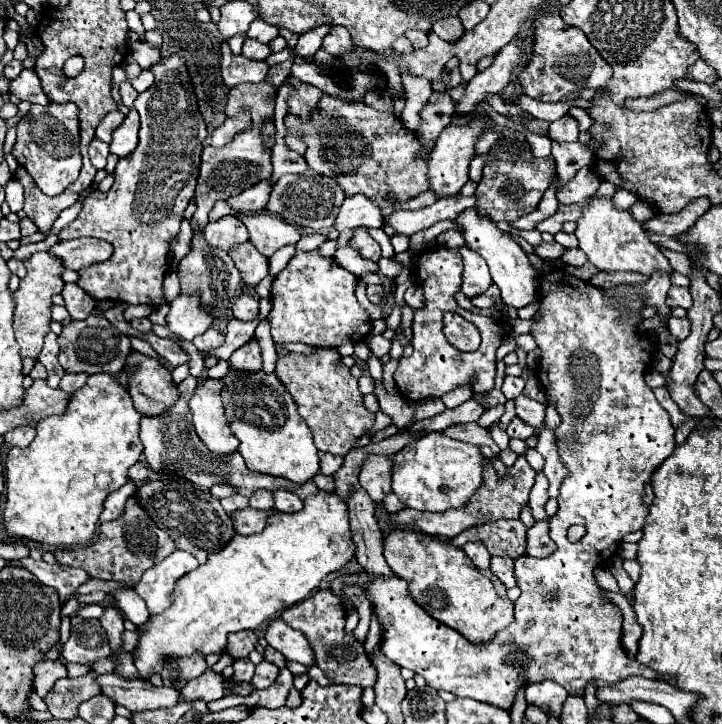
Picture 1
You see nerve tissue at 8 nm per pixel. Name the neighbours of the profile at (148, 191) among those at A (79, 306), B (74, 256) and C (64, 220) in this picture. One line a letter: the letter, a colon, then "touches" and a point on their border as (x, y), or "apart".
A: touches (86, 291)
B: touches (97, 238)
C: touches (72, 220)

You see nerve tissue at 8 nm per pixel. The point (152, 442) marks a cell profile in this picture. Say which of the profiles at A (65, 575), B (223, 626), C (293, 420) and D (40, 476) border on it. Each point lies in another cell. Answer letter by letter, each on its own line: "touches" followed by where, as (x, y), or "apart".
A: apart
B: touches (310, 496)
C: touches (267, 473)
D: touches (139, 435)

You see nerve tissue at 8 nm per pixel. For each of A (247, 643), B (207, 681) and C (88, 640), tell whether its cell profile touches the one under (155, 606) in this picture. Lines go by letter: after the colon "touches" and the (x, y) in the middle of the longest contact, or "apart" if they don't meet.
A: apart
B: apart
C: apart

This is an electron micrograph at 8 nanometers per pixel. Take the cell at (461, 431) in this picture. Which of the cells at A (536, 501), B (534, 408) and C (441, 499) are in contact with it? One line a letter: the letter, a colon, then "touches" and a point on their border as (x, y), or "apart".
A: apart
B: apart
C: touches (459, 439)

